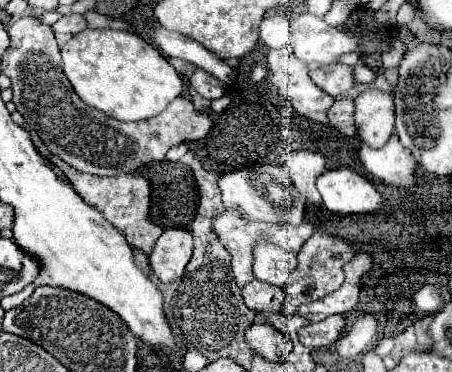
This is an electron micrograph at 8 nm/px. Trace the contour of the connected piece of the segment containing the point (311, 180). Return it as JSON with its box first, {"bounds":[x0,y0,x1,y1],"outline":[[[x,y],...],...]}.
{"bounds":[288,151,326,205],"outline":[[[296,151],[288,163],[290,167],[290,177],[298,189],[298,193],[314,203],[320,205],[320,193],[316,191],[316,179],[318,175],[324,171],[326,167],[326,159],[320,153],[312,153],[312,151]]]}

